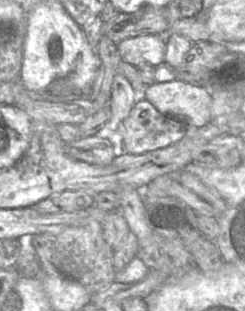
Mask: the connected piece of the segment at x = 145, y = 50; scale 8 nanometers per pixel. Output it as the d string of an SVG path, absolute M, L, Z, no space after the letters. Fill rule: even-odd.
M146 34L130 37L117 44L121 60L135 67L151 64L158 67L164 64L166 39L159 34Z

